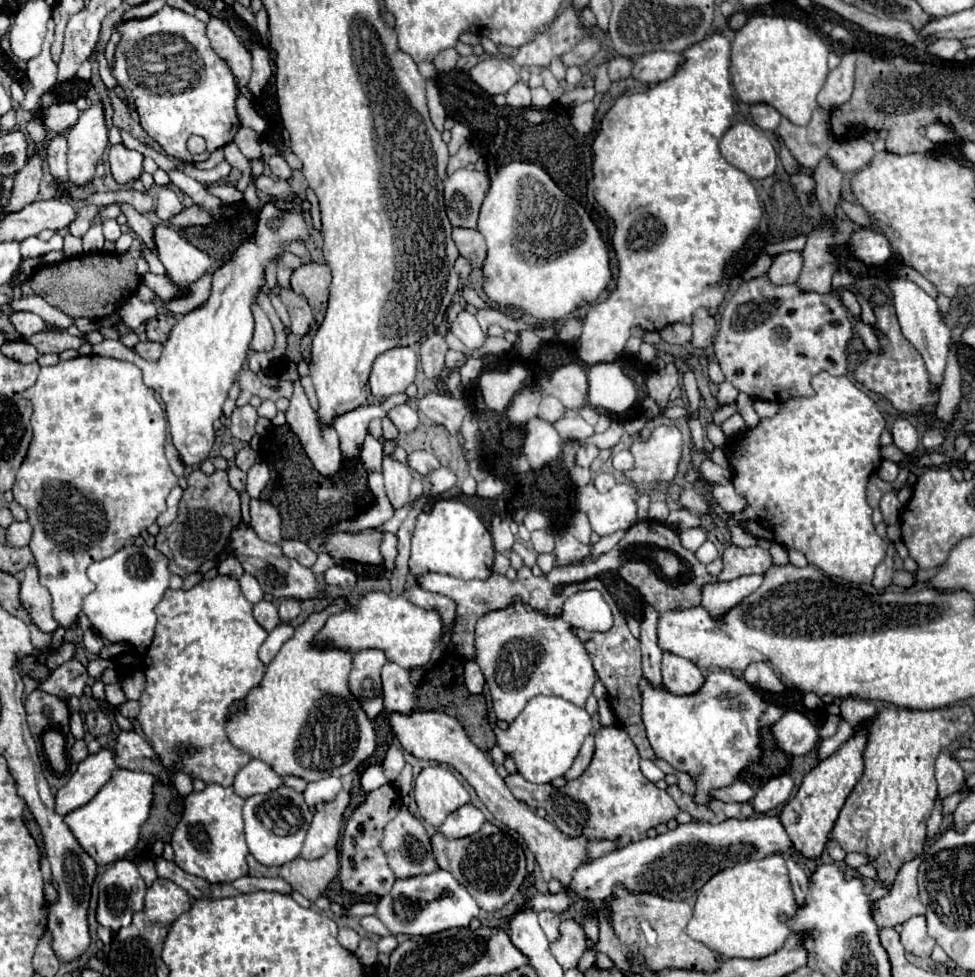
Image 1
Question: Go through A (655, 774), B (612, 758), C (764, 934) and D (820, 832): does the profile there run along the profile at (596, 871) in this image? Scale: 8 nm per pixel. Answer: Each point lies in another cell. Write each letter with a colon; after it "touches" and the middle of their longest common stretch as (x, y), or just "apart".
A: apart
B: touches (633, 841)
C: touches (734, 865)
D: touches (785, 831)

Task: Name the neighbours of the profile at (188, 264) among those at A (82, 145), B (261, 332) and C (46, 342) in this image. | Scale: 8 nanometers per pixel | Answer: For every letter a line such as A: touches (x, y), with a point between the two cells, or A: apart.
A: apart
B: apart
C: apart

